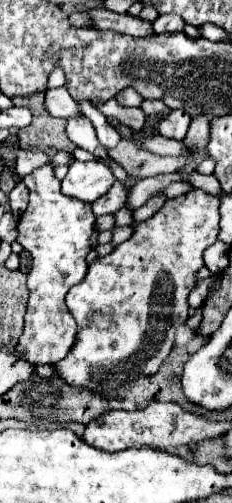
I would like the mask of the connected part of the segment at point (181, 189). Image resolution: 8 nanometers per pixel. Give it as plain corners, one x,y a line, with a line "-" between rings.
172,182
172,184
168,184
166,188
162,188
162,196
164,196
164,200
172,200
172,198
176,198
176,196
180,196
180,194
184,194
184,192
188,192
188,184
182,184
182,182

